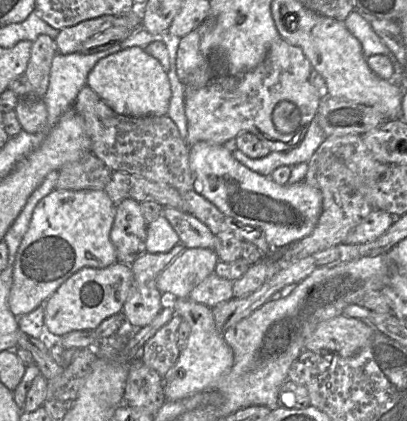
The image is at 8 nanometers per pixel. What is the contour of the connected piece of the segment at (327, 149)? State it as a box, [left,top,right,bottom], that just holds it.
[233,134,391,298]

